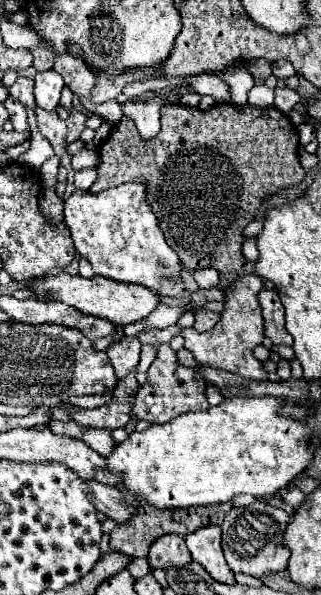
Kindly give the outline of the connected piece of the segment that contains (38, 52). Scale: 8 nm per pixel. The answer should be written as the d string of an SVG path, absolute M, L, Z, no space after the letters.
M36 48L36 50L32 50L32 54L34 54L34 62L32 62L32 66L36 68L36 70L50 70L52 68L52 64L54 64L54 52L50 52L48 48Z

